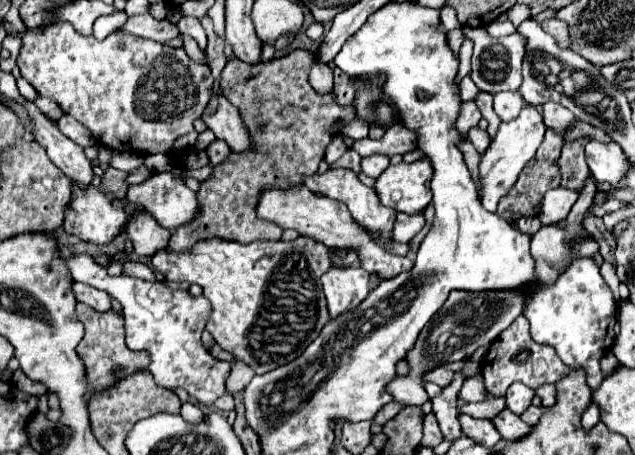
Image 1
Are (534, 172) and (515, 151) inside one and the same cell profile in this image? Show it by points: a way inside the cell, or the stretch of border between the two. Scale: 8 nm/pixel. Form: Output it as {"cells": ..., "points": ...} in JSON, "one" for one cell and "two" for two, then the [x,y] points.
{"cells":"two","points":[[497,213],[500,200],[508,193],[511,185],[515,184],[526,164],[535,157],[539,146],[543,142],[547,128]]}

